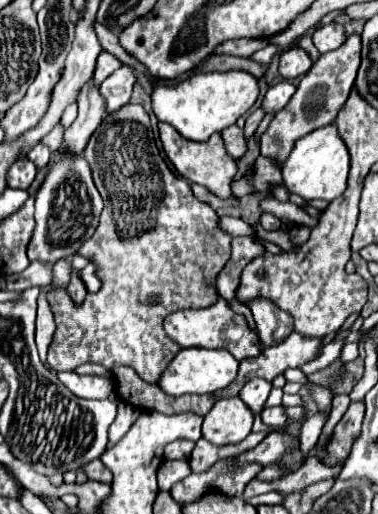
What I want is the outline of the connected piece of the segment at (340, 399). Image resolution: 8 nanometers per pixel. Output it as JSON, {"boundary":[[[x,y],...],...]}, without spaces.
{"boundary":[[[336,394],[336,396],[332,398],[332,412],[330,412],[330,418],[328,418],[328,422],[326,422],[324,430],[322,430],[322,436],[320,436],[318,444],[316,444],[318,448],[322,448],[322,442],[324,442],[324,438],[332,434],[334,426],[336,426],[336,424],[338,424],[338,420],[344,416],[344,412],[346,412],[348,404],[350,404],[350,398],[348,398],[346,394]]]}

